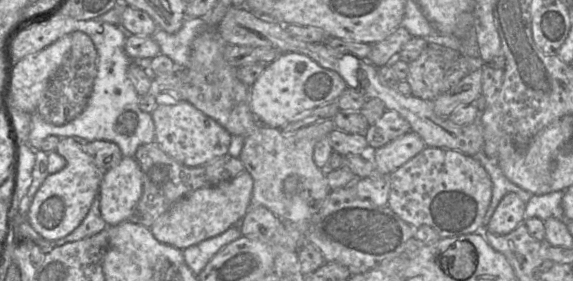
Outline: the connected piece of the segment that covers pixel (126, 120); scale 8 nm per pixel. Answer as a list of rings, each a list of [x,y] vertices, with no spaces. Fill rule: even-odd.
[[[97,19],[78,20],[76,30],[86,33],[92,39],[98,54],[98,71],[87,106],[78,117],[62,126],[50,124],[38,113],[33,113],[29,145],[38,149],[48,136],[72,137],[81,142],[105,140],[118,145],[124,157],[134,157],[140,145],[155,142],[155,125],[151,114],[140,110],[139,95],[127,76],[127,70],[132,63],[149,70],[152,59],[130,58],[126,54],[124,45],[131,34],[126,34],[120,26]]]

